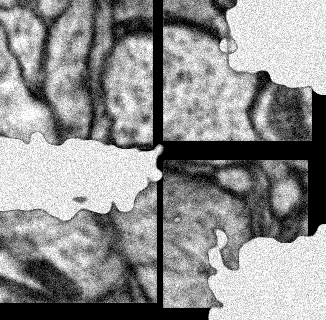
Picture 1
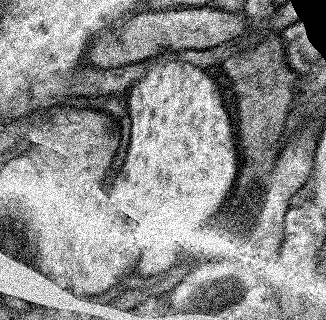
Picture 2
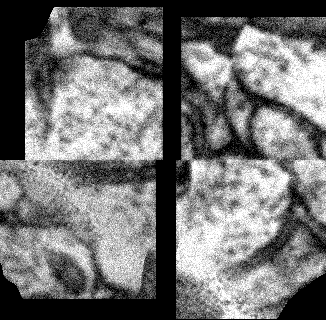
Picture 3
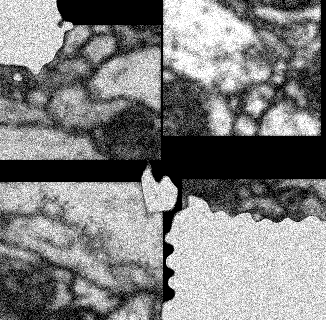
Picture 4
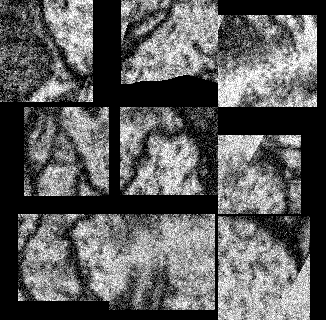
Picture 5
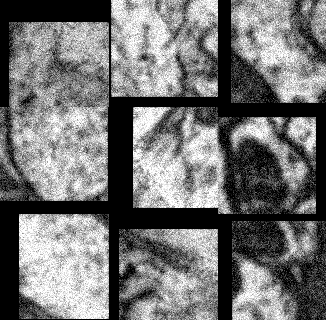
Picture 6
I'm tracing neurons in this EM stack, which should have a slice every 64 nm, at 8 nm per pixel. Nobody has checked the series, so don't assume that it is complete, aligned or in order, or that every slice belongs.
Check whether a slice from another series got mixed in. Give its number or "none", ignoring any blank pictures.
4

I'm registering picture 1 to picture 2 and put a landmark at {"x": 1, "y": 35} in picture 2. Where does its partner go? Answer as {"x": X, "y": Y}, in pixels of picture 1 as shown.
{"x": 30, "y": 236}

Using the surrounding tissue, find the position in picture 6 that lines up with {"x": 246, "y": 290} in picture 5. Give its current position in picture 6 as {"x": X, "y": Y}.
{"x": 81, "y": 263}

